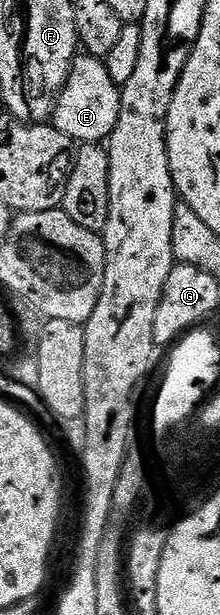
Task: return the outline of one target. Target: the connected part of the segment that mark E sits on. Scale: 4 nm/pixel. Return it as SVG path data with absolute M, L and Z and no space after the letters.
M79 54L72 62L72 70L69 73L68 80L61 89L55 102L57 110L57 124L61 134L66 141L78 145L98 145L104 143L112 134L117 122L117 116L120 108L120 89L107 76L107 70L102 59L94 58L86 54Z

